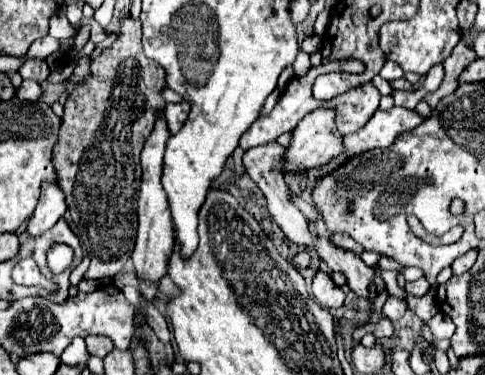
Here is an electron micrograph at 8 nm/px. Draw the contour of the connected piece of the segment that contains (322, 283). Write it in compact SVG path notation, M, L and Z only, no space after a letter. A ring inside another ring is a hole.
M319 270L317 276L313 278L313 296L323 308L341 308L345 302L343 290L335 286L331 276L323 270Z

